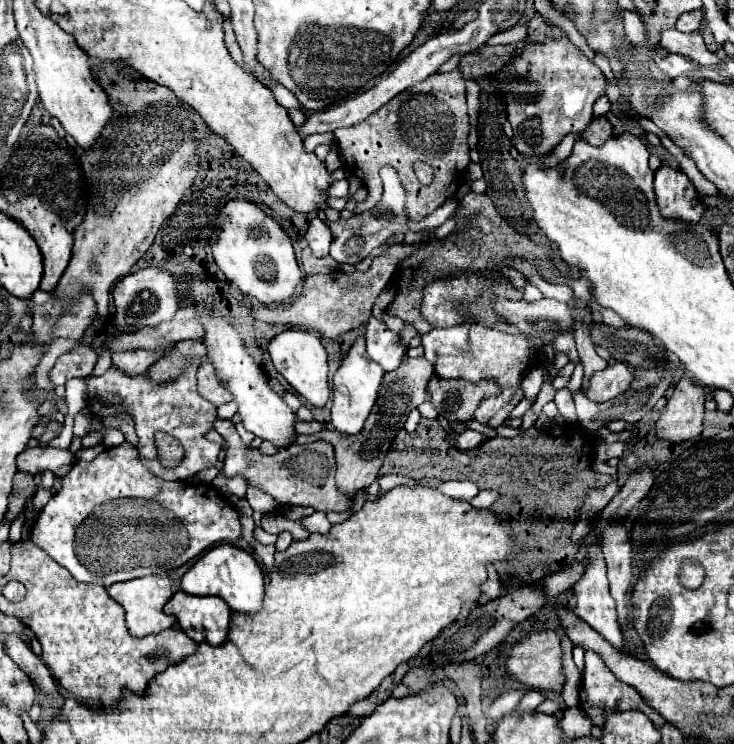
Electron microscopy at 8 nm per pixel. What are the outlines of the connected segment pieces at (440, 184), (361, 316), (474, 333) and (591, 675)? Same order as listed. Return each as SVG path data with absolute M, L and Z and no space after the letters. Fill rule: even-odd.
M459 70L447 74L433 74L427 80L403 90L393 100L389 100L381 112L371 114L365 122L335 132L335 140L345 158L345 166L365 182L369 196L359 202L353 214L363 214L381 200L381 178L379 170L389 164L397 170L401 184L407 192L405 214L409 220L423 220L435 208L439 208L447 198L451 198L465 180L465 170L469 160L469 116L465 104L465 80ZM415 160L421 160L435 170L435 180L423 186L411 172ZM433 192L443 194L443 198L433 198Z
M393 244L381 256L373 258L373 264L367 272L333 272L333 274L313 274L303 280L303 292L287 306L259 306L253 312L255 320L267 324L289 324L293 328L315 330L321 336L337 338L369 320L371 308L381 294L381 290L393 280L397 266L415 250L419 244Z
M473 326L469 330L469 354L465 356L447 356L447 358L439 358L435 374L441 378L465 378L471 382L479 382L483 378L493 378L503 386L503 394L487 398L481 402L479 410L475 412L475 420L477 422L489 422L489 418L501 408L505 406L511 396L515 394L515 390L519 388L525 370L529 368L529 364L533 362L533 356L529 352L529 344L527 344L527 336L525 334L505 334L499 330L489 330L485 326Z
M591 650L585 652L585 674L581 686L581 708L585 714L595 720L597 726L603 724L605 708L611 710L641 710L653 716L653 709L649 708L643 698L639 698L637 690L631 690L627 684L617 682L597 654Z

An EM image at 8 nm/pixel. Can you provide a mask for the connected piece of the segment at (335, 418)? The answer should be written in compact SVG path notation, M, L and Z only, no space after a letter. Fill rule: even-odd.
M357 338L355 344L349 348L347 356L343 358L339 370L333 378L333 408L331 408L331 422L339 434L359 434L373 402L377 400L377 390L381 384L385 370L367 356L365 352L365 338Z

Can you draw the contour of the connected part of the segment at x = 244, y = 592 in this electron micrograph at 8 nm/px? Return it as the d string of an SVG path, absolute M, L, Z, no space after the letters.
M219 544L207 550L187 570L187 574L181 578L181 590L195 596L219 596L235 612L255 614L263 602L263 572L249 552L233 544Z

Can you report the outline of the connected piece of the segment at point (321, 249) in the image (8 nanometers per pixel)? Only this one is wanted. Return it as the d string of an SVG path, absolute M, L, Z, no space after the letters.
M313 218L307 232L305 232L305 240L309 244L309 248L313 250L313 254L317 258L323 258L329 254L329 244L331 244L331 230L327 224L323 224L319 218Z

